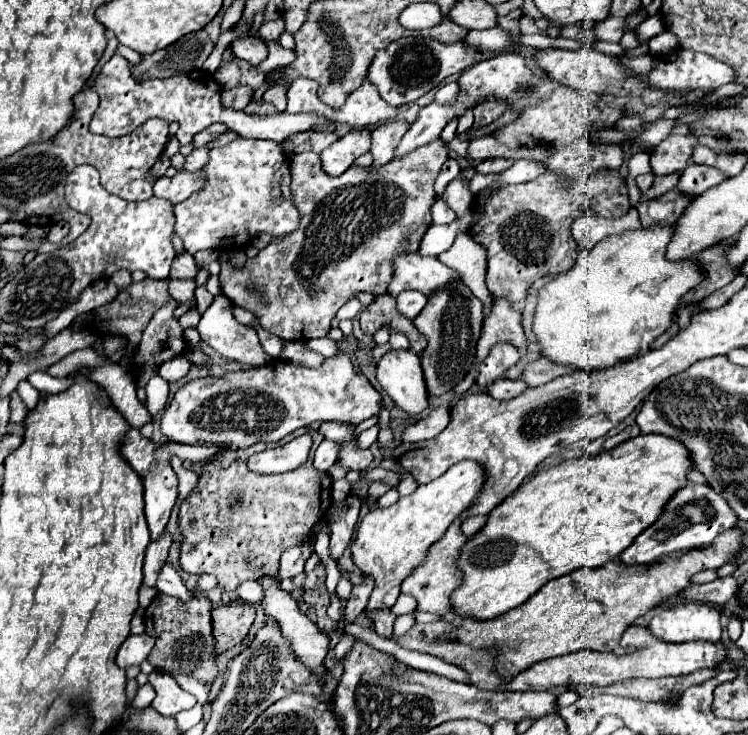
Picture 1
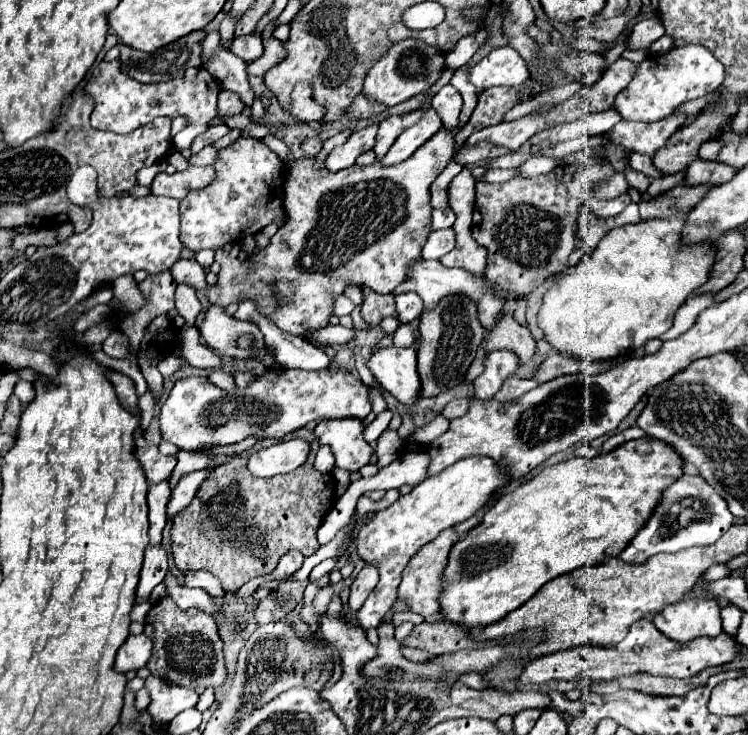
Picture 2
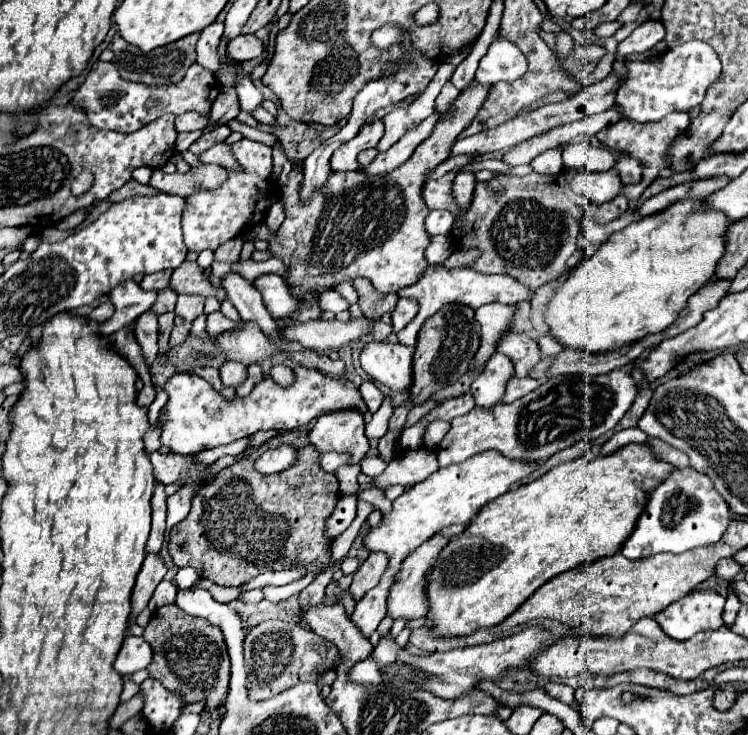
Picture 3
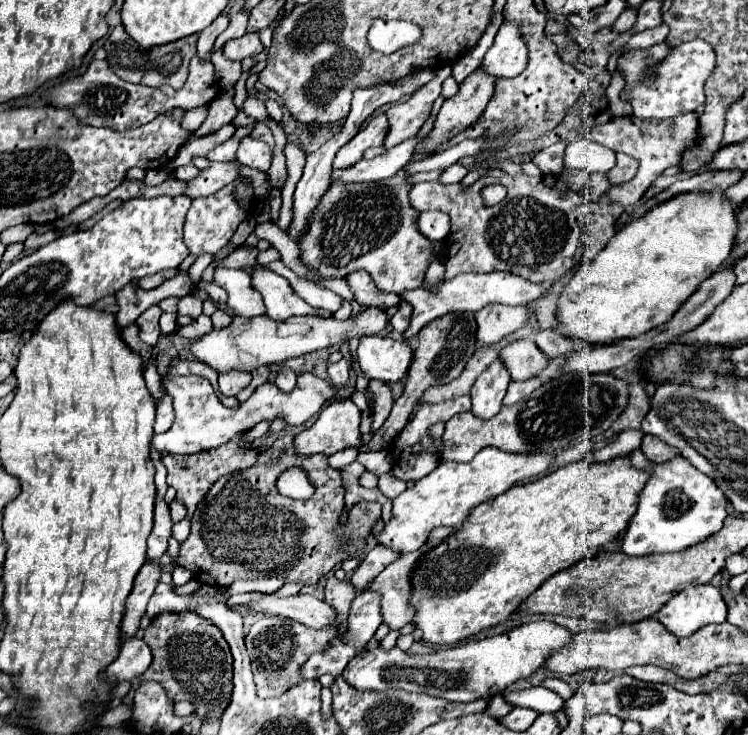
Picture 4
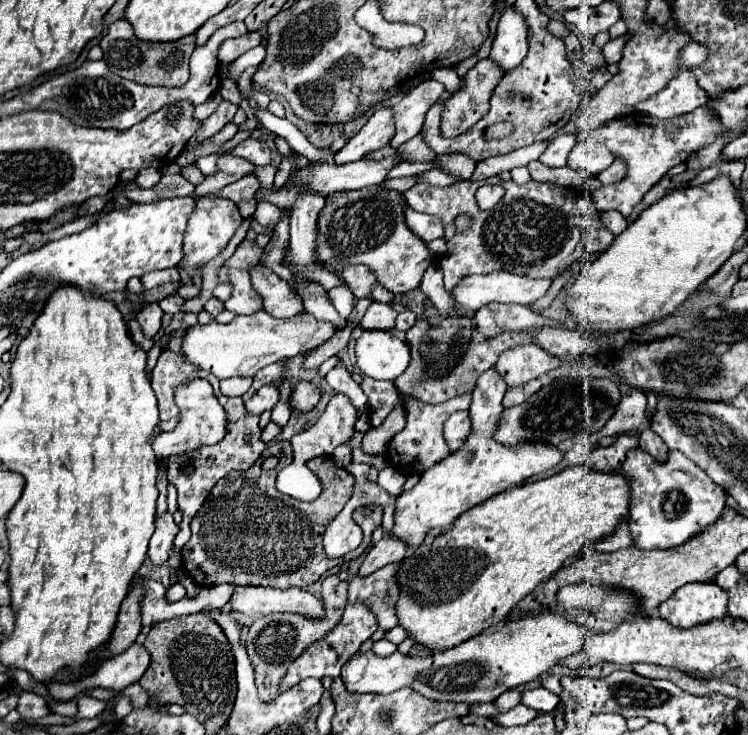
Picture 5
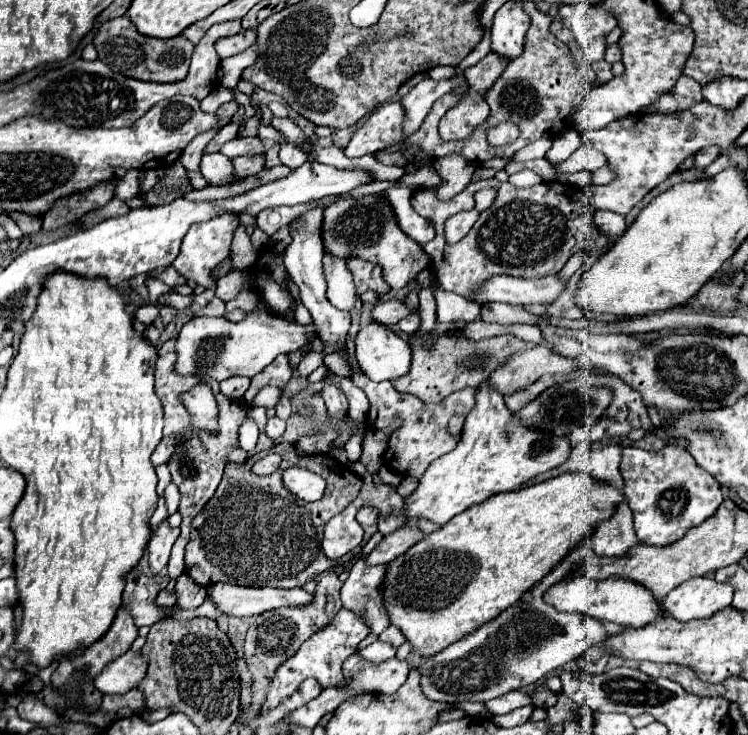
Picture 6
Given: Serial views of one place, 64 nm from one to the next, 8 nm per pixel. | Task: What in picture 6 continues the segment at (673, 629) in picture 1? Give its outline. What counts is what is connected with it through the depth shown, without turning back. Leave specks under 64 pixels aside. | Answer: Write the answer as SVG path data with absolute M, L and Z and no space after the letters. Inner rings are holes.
M692 578L674 588L662 602L664 614L678 622L690 622L698 618L710 618L716 612L728 608L732 602L732 590L714 578Z

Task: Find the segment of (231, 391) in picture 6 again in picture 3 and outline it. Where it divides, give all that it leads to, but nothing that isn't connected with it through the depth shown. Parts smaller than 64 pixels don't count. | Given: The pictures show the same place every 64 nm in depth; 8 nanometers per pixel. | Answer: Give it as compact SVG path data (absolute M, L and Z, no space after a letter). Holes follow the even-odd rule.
M224 362L220 366L220 374L222 374L222 382L226 386L234 386L236 388L246 376L246 366L240 364L240 362Z

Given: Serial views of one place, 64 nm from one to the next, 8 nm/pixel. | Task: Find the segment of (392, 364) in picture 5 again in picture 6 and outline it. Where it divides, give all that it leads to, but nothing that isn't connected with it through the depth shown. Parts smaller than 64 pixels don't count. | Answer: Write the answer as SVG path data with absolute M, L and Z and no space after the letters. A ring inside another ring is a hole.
M366 324L356 336L356 360L374 382L394 380L410 370L412 350L390 326Z

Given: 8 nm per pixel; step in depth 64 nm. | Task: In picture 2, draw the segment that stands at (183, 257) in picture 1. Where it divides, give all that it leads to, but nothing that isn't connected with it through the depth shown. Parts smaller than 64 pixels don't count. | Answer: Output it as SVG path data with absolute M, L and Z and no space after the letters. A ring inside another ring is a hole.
M442 128L438 134L434 134L434 138L430 138L430 142L426 142L426 146L420 146L406 162L400 162L396 166L382 166L374 162L364 168L350 166L346 170L332 174L326 168L318 166L314 158L294 160L292 166L288 168L284 186L286 190L284 208L290 214L290 218L286 226L282 226L272 236L270 244L258 254L252 254L246 262L238 260L240 242L228 243L216 250L215 261L221 266L220 280L212 288L206 284L204 270L194 258L190 260L180 258L171 268L174 282L186 282L188 286L194 286L194 290L204 290L210 302L222 302L222 306L238 304L244 298L252 298L262 316L270 318L280 330L294 336L302 336L302 328L320 330L328 326L328 320L334 314L334 300L340 294L344 294L346 286L360 286L360 288L366 286L378 294L390 294L394 286L398 286L406 276L406 266L410 266L410 262L416 262L420 258L422 246L426 244L426 238L432 230L430 184L452 160L454 134L458 130L460 128L456 128L454 132L446 132Z

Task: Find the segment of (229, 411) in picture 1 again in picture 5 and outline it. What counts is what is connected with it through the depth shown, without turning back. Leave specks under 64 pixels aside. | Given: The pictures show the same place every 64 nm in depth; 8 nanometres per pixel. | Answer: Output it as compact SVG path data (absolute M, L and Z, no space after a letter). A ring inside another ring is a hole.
M194 378L186 384L174 388L174 402L180 410L180 420L174 430L162 432L154 438L152 448L160 460L166 460L172 454L184 454L188 450L196 450L200 446L218 444L228 434L228 414L220 406L218 398L212 392L212 386L204 378ZM302 380L302 382L296 384L294 392L290 394L288 404L290 404L292 410L298 412L298 416L302 416L302 414L314 410L316 404L320 402L320 398L322 398L322 388L318 384ZM268 384L268 386L262 386L244 406L246 406L246 412L250 416L260 416L266 410L272 410L278 402L280 402L278 386L276 384Z

